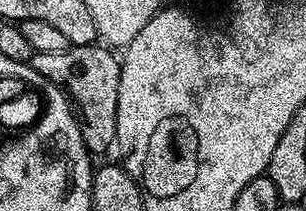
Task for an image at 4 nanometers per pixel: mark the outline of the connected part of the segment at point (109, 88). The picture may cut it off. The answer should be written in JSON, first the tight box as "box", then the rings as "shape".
{"box":[33,43,121,153],"shape":[[[100,43],[79,46],[74,44],[67,50],[52,54],[34,52],[33,69],[47,82],[51,82],[69,99],[73,119],[79,126],[79,134],[90,153],[105,152],[117,143],[117,115],[119,114],[119,78],[121,61],[118,53],[108,52]]]}

